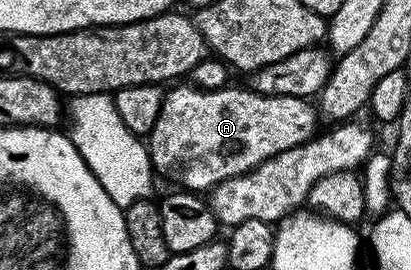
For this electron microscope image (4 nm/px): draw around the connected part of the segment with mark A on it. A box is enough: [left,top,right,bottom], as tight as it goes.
[147,84,319,192]

